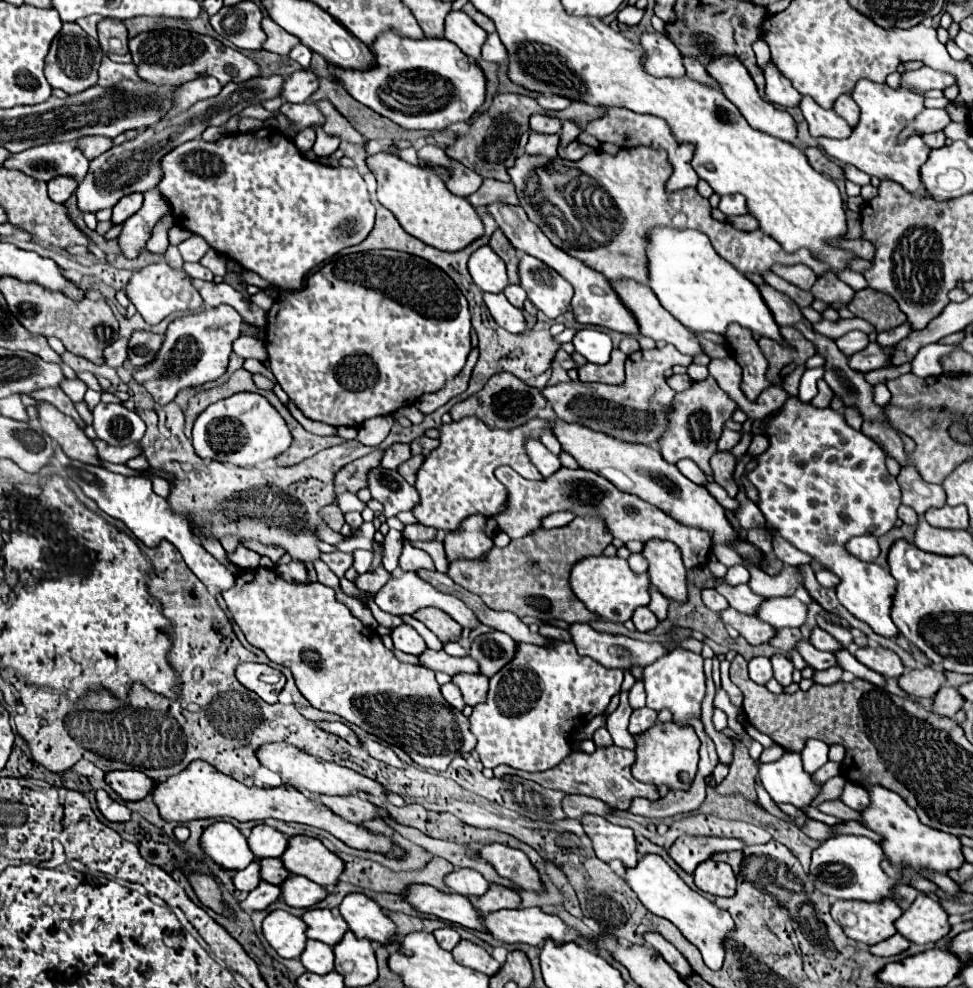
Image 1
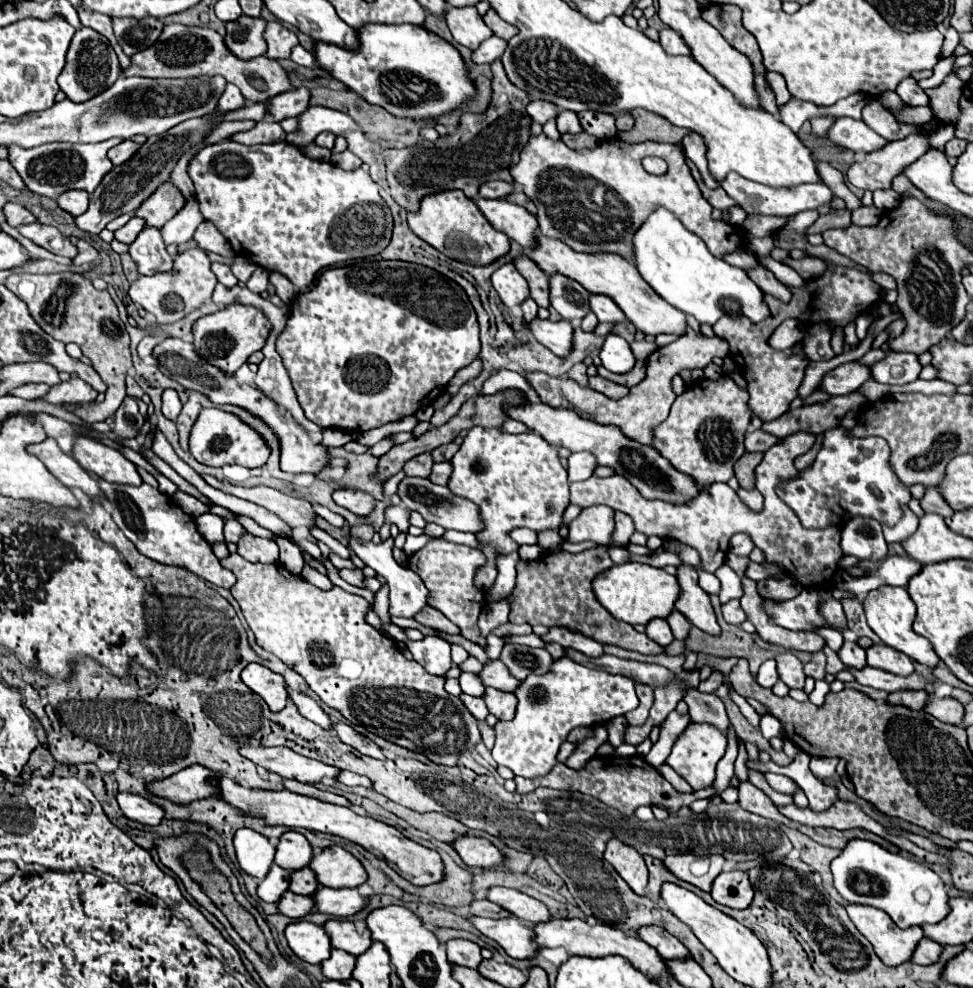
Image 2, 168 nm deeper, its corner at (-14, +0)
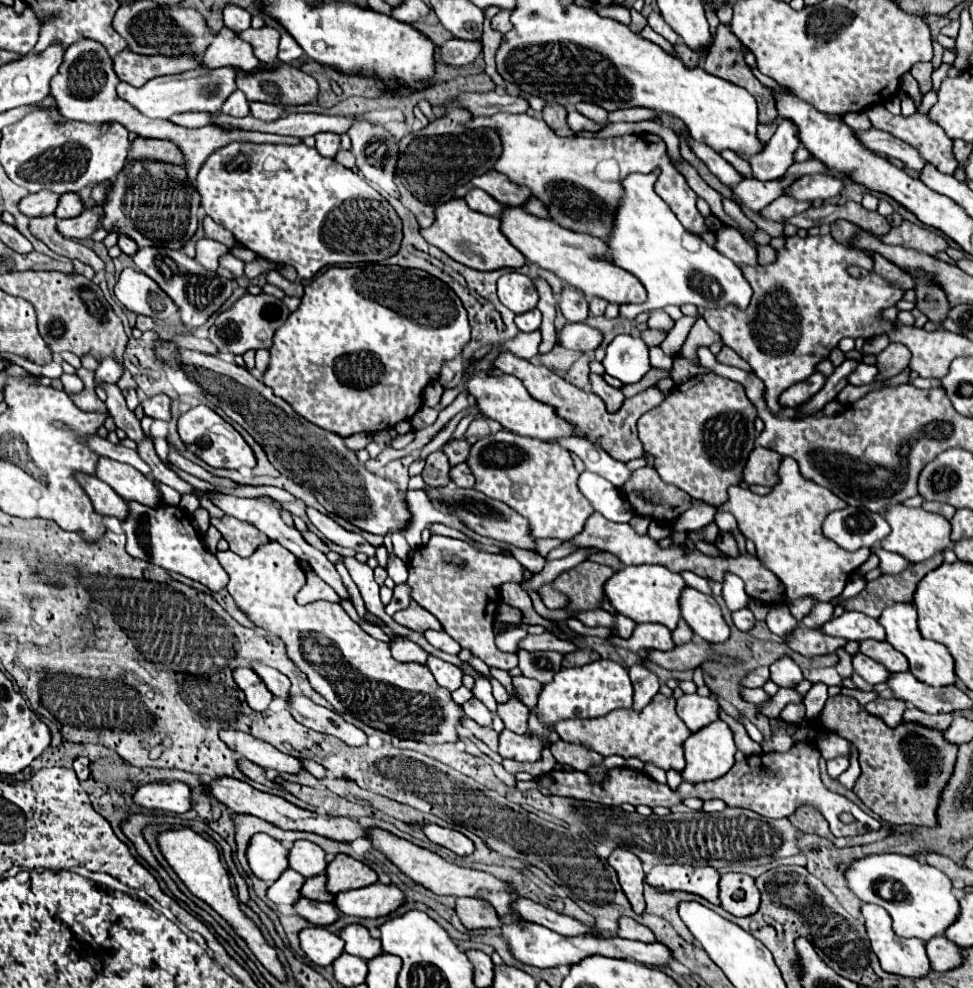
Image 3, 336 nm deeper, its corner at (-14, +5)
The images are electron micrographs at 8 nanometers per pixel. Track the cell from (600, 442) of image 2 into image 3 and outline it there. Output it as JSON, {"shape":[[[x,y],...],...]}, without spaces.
{"shape":[[[499,369],[471,373],[471,377],[467,381],[467,391],[471,397],[475,397],[475,403],[477,403],[477,409],[481,411],[481,415],[501,423],[505,431],[511,431],[517,435],[527,435],[527,437],[537,437],[537,439],[545,439],[545,441],[559,439],[559,437],[571,437],[571,427],[567,427],[567,423],[563,423],[563,419],[559,419],[555,415],[555,411],[551,411],[545,403],[531,399],[531,395],[527,395],[527,391],[519,383],[519,379],[507,375]]]}

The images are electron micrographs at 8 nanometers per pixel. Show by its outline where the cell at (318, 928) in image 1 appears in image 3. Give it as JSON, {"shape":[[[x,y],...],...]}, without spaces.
{"shape":[[[347,925],[341,931],[341,939],[345,941],[345,953],[361,957],[365,961],[381,955],[381,941],[371,937],[371,933],[363,925]]]}

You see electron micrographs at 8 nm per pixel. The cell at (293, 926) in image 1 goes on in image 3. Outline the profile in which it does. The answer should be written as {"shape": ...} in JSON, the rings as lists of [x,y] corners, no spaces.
{"shape":[[[309,927],[299,933],[301,949],[305,955],[321,967],[333,965],[333,961],[343,953],[343,941],[339,935],[327,931],[325,927]]]}

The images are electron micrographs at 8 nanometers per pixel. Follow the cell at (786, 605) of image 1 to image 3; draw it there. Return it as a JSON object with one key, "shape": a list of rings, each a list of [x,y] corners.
{"shape":[[[839,649],[837,651],[837,655],[839,655],[839,665],[835,667],[837,669],[837,673],[843,677],[843,679],[851,679],[851,675],[853,675],[853,667],[851,667],[851,655],[847,655],[845,653],[845,649]]]}

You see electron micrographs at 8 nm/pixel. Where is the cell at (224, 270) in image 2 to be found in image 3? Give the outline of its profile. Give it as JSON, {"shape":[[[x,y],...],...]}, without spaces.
{"shape":[[[227,253],[227,255],[223,255],[223,257],[219,259],[219,265],[225,267],[225,269],[229,269],[229,271],[233,271],[237,277],[241,277],[241,275],[243,275],[243,265],[245,265],[245,263],[243,263],[239,257]]]}

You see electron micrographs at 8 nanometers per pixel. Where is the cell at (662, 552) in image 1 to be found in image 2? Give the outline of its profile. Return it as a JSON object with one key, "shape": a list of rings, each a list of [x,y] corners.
{"shape":[[[691,564],[677,566],[677,580],[681,596],[675,602],[675,608],[703,632],[719,634],[719,624],[709,602],[709,594],[697,584],[697,568]]]}

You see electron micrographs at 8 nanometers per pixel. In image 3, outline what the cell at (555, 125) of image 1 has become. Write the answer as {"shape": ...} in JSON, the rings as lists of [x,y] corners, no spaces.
{"shape":[[[575,109],[569,111],[567,121],[569,121],[569,127],[571,127],[575,133],[579,133],[579,131],[591,131],[591,133],[597,133],[597,131],[601,131],[603,127],[609,125],[609,121],[605,121],[605,123],[595,123],[595,121],[583,117],[581,113],[577,113]]]}

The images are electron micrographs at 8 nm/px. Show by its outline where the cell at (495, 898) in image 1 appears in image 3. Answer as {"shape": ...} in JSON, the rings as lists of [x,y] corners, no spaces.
{"shape":[[[457,897],[455,901],[455,913],[461,919],[463,927],[473,931],[473,929],[491,929],[495,931],[499,937],[503,923],[499,923],[499,919],[495,919],[495,915],[491,915],[491,911],[487,911],[487,907],[483,907],[483,903],[479,903],[479,899],[467,899],[467,897]]]}

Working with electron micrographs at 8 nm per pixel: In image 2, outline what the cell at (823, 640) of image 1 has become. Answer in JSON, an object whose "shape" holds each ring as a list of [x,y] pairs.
{"shape":[[[845,640],[837,654],[839,654],[841,662],[847,664],[847,666],[853,666],[853,668],[863,668],[865,666],[865,650],[857,642]]]}

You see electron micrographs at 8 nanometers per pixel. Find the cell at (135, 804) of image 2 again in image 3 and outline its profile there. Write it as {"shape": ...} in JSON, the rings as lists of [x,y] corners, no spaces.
{"shape":[[[183,781],[149,783],[137,789],[135,801],[147,809],[163,809],[171,813],[187,813],[191,809],[191,787]]]}

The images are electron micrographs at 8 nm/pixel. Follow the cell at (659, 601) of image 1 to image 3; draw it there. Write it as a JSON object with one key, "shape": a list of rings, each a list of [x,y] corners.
{"shape":[[[681,619],[679,625],[677,625],[677,629],[673,631],[673,641],[675,641],[675,645],[683,645],[683,643],[687,643],[687,641],[691,641],[691,639],[693,639],[693,633],[689,631],[687,623],[683,623],[683,619]]]}

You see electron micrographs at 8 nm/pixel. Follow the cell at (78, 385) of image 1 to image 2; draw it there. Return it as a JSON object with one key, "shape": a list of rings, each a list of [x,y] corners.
{"shape":[[[71,378],[67,382],[61,382],[59,386],[53,386],[51,392],[43,398],[51,404],[61,404],[61,402],[75,402],[75,404],[85,404],[85,402],[93,402],[97,398],[97,390],[93,386],[89,386],[85,380],[81,378]]]}

